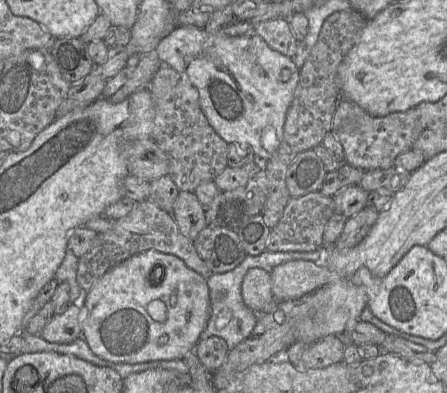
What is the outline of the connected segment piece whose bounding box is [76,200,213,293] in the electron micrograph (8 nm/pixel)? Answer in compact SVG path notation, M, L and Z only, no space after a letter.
M145 200L135 202L129 214L115 220L110 230L98 234L95 244L89 252L79 258L77 282L83 291L87 293L108 270L131 256L150 249L177 256L190 269L206 279L213 274L198 254L194 241L180 232L172 214L162 210L154 202Z

